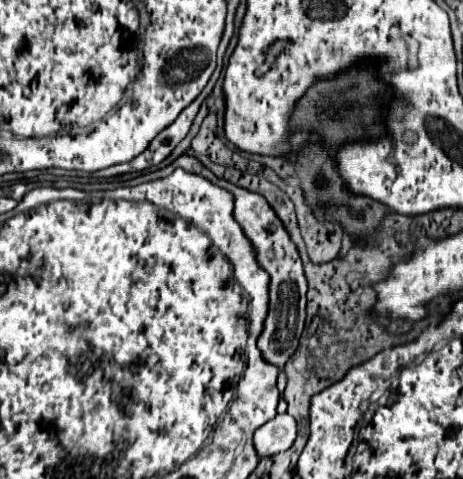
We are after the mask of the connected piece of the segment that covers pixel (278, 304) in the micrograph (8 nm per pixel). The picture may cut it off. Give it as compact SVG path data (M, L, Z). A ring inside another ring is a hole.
M204 167L204 177L208 177L216 185L228 189L236 197L236 203L234 203L236 221L244 229L246 237L252 241L260 267L266 269L268 275L270 275L272 297L270 297L270 309L268 309L268 317L264 321L264 329L262 329L262 333L258 337L258 349L262 351L262 357L264 357L266 363L276 365L278 369L284 369L288 359L296 353L298 343L300 343L300 335L302 335L304 325L306 325L306 291L308 291L308 283L306 283L306 277L304 277L304 269L302 269L298 249L292 243L292 239L290 239L286 227L282 225L282 221L278 219L278 215L272 211L272 207L268 205L268 201L262 195L244 191L238 185L232 185L232 183L228 183L224 179L218 179L206 167Z

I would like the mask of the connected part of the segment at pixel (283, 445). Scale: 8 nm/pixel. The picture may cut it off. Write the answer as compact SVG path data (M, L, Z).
M288 413L276 415L272 421L256 429L254 447L258 457L270 457L288 451L296 439L296 421Z

